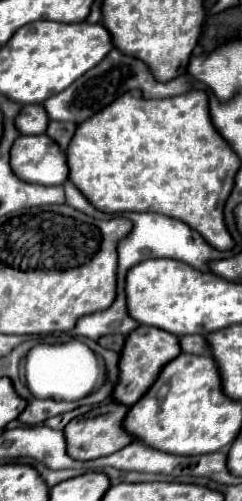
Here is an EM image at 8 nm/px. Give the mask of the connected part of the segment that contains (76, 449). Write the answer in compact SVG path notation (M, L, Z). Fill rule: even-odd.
M102 403L102 413L100 415L80 415L76 419L72 419L64 433L66 433L66 443L68 443L68 455L78 459L78 461L90 461L90 459L98 459L110 453L120 451L122 447L126 447L128 443L134 441L134 437L124 429L124 417L128 413L130 407L122 405L122 403Z

